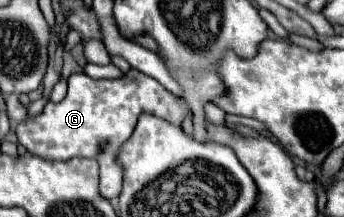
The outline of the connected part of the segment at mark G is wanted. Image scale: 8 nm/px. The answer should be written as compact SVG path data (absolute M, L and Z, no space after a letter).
M130 69L120 79L92 79L84 73L68 77L68 93L60 103L46 103L44 111L16 127L18 141L32 153L48 161L68 161L72 157L96 159L100 165L100 193L106 199L118 197L122 189L116 149L132 135L140 113L152 113L180 125L190 107L166 91L156 79Z

